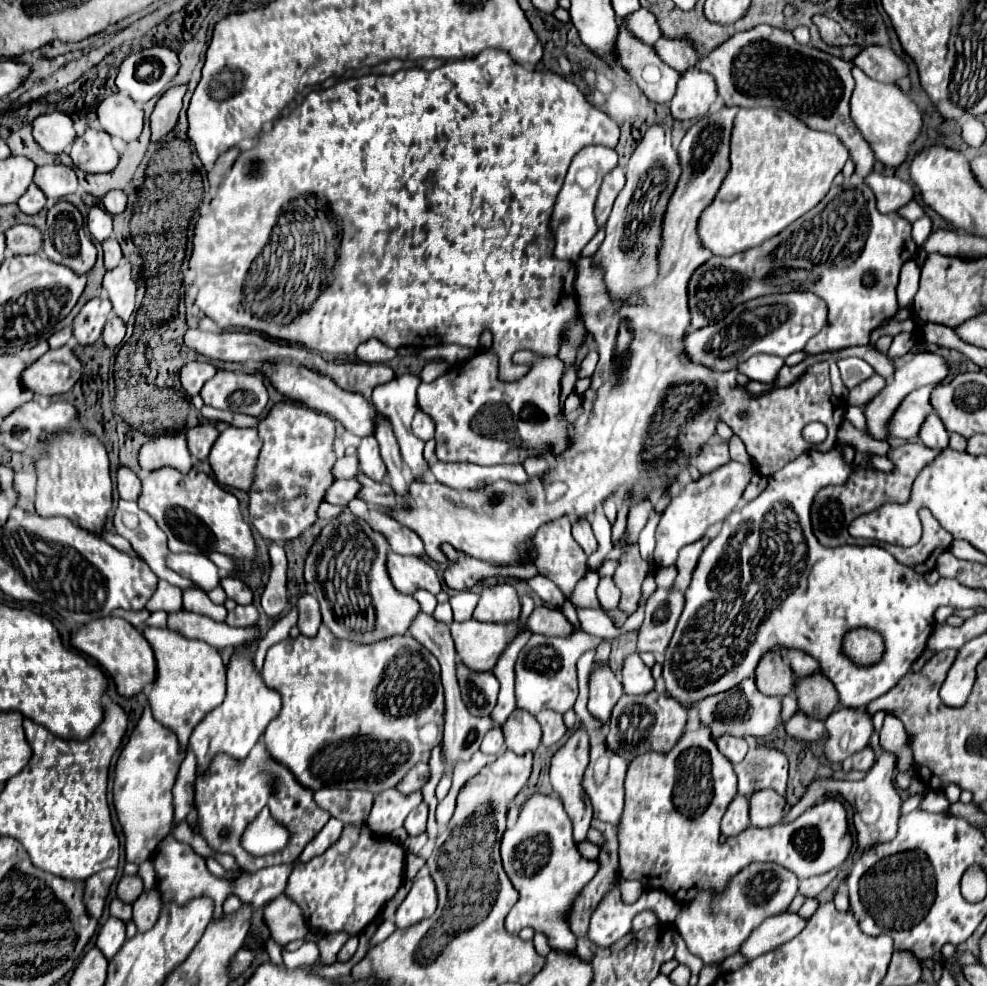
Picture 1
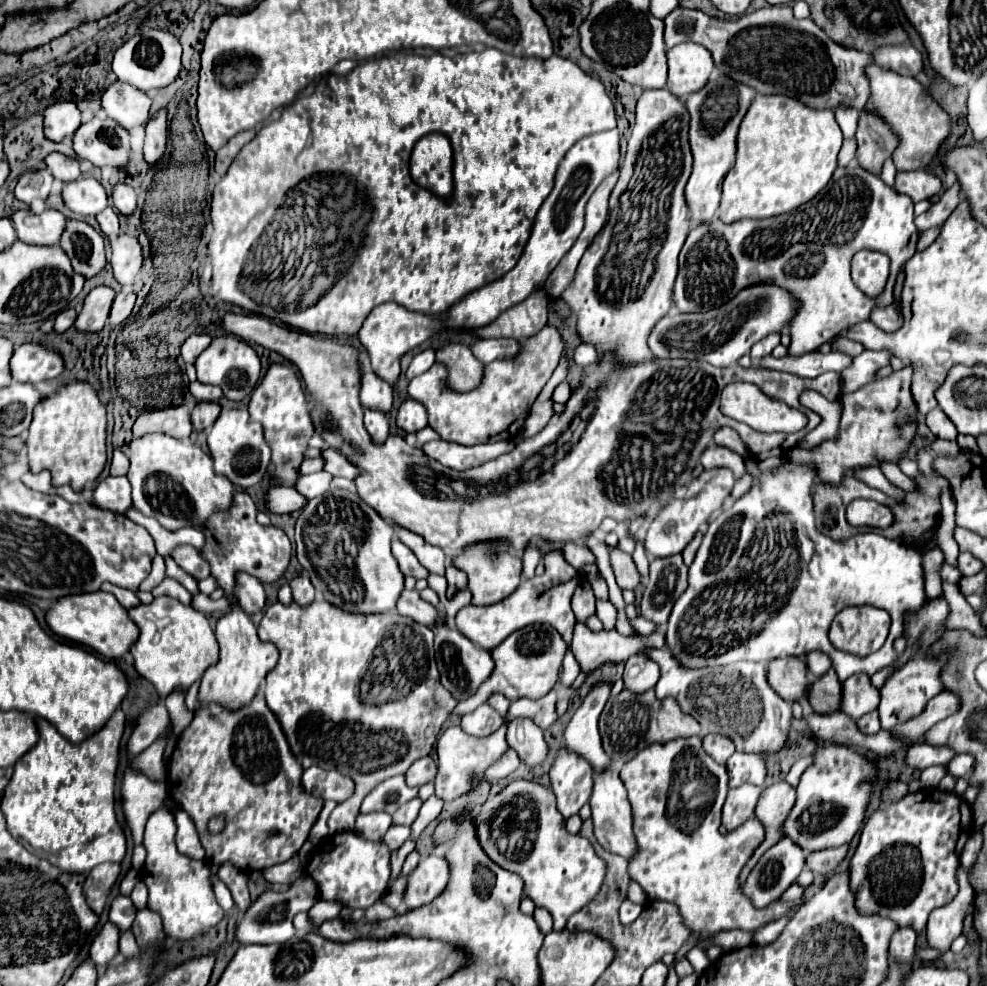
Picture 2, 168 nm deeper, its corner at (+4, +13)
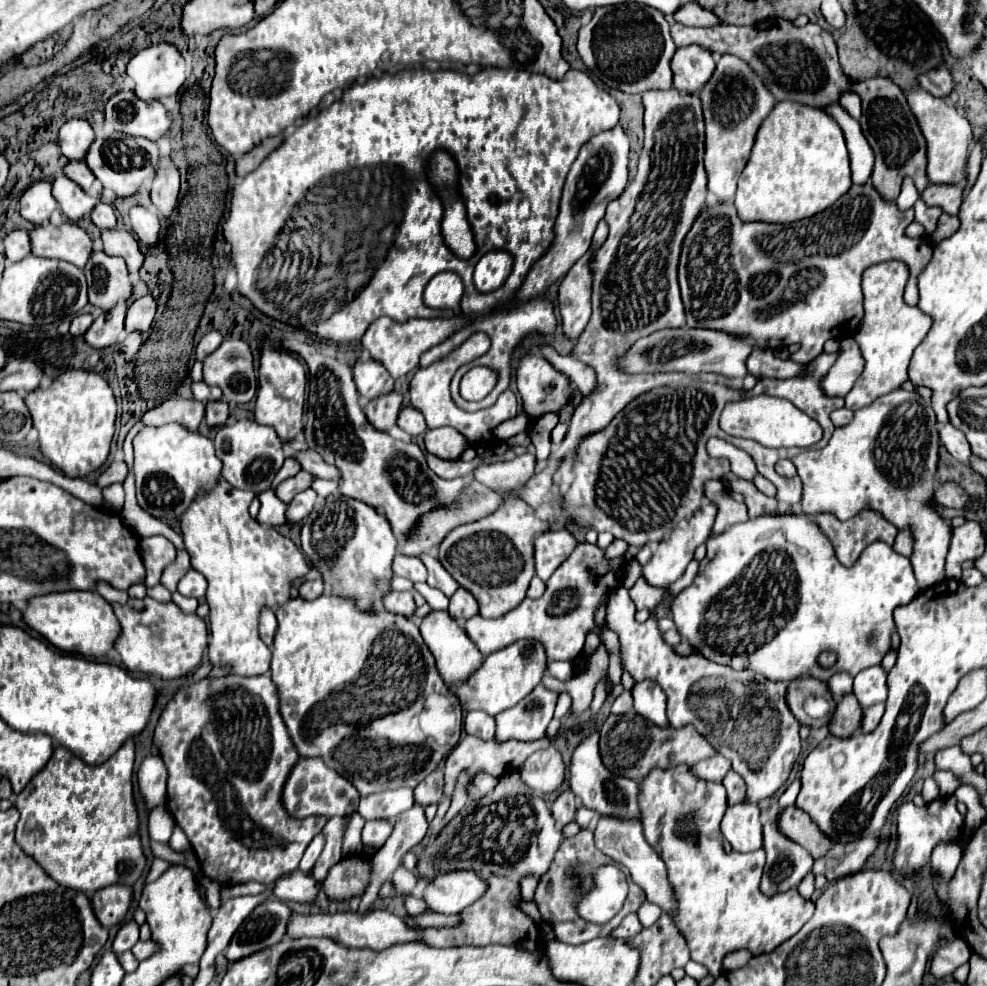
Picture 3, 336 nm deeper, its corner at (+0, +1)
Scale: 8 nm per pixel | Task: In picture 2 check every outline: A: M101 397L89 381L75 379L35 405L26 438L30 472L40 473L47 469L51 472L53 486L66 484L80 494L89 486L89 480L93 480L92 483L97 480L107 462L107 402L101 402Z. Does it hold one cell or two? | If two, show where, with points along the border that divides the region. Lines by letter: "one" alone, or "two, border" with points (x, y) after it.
A: one

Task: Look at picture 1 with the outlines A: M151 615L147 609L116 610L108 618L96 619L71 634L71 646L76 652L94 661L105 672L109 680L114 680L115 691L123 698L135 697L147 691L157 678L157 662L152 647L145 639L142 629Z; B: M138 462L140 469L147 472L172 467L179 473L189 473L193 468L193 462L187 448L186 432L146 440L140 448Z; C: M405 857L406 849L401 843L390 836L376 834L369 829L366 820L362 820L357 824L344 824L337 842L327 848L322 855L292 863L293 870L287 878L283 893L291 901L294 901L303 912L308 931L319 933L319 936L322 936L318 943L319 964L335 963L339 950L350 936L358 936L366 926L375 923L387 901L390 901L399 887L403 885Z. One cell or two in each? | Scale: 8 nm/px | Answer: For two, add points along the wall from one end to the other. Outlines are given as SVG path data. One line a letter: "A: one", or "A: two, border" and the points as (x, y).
A: two, border (112, 615), (124, 618), (130, 624), (141, 629)
B: one
C: two, border (350, 935), (348, 933), (330, 933), (322, 936)

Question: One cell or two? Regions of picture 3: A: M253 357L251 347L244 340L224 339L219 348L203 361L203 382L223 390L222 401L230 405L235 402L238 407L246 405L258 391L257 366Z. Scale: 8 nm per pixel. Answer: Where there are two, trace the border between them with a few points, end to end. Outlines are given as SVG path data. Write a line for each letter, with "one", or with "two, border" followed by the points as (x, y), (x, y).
A: one

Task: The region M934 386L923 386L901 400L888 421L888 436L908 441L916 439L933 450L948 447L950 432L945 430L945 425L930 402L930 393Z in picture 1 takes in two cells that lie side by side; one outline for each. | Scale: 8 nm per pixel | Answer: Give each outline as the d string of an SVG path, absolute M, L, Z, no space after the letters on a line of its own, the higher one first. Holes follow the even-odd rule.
M923 386L901 400L899 407L888 421L888 436L908 441L917 439L923 421L927 418L927 414L933 410L930 393L934 386Z
M931 410L923 421L916 440L930 447L930 449L941 450L948 447L949 436L950 432L945 430L945 425L943 425L935 410Z

